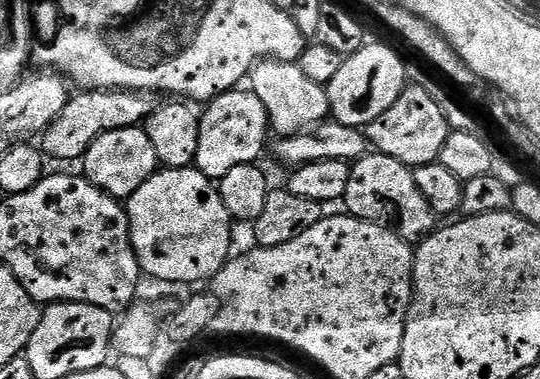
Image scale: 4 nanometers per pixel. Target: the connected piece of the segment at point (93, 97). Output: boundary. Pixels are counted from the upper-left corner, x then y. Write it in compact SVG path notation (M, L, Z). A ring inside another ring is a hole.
M81 90L70 95L69 105L51 122L51 126L40 137L39 144L46 157L54 156L57 160L80 161L85 151L92 146L95 138L107 134L111 130L123 130L144 125L145 119L163 103L162 97L156 92L126 92L124 90Z

